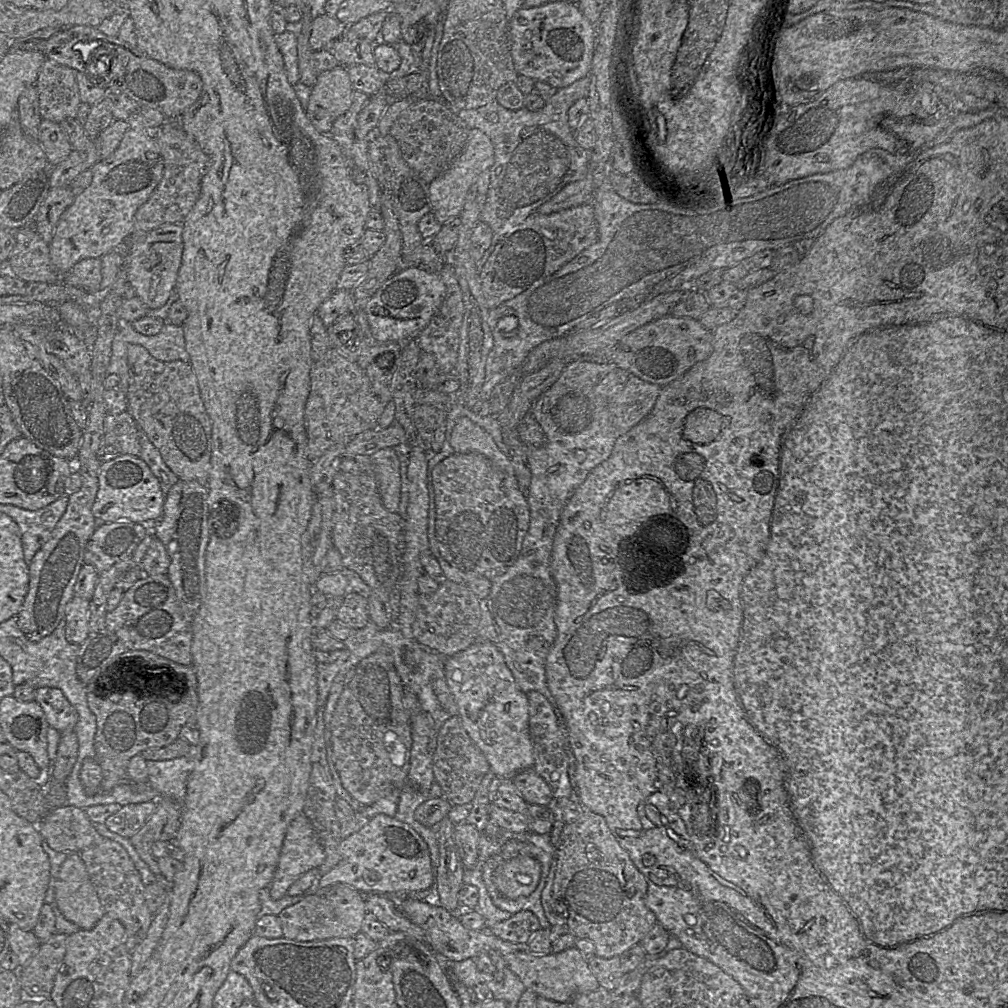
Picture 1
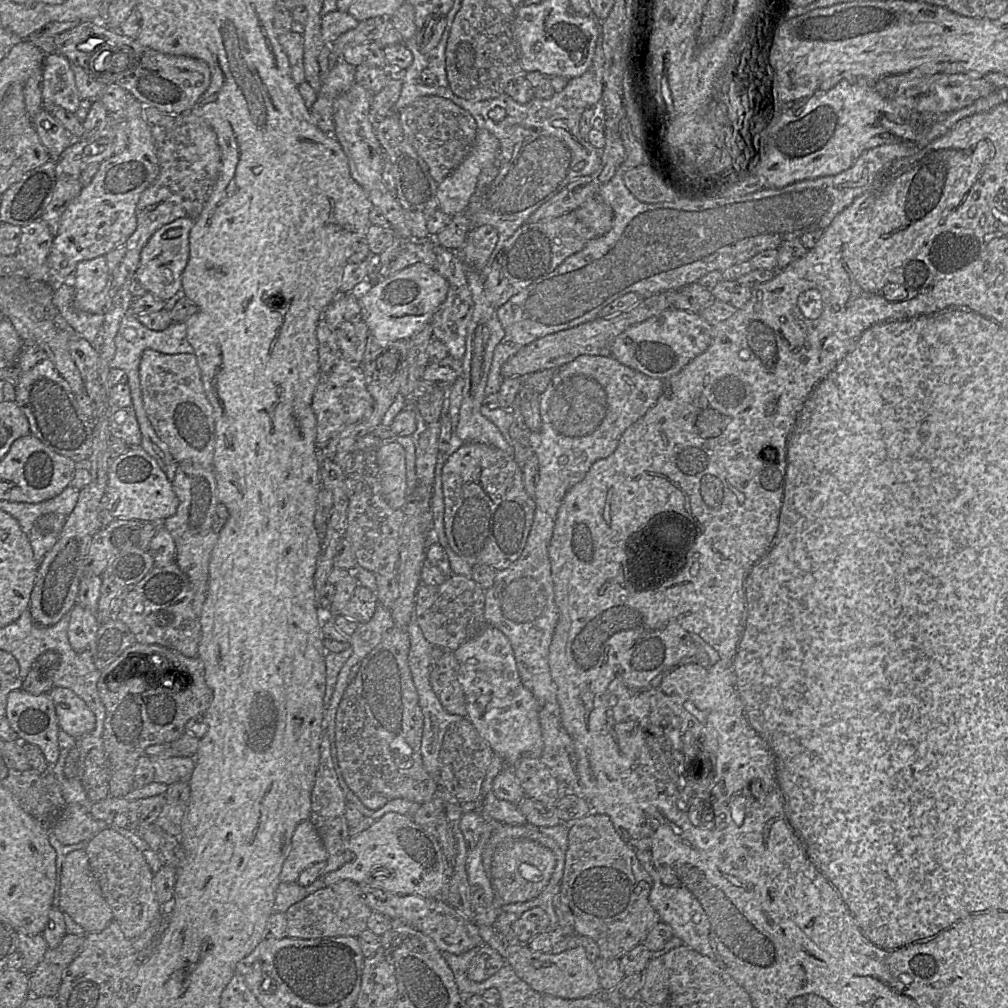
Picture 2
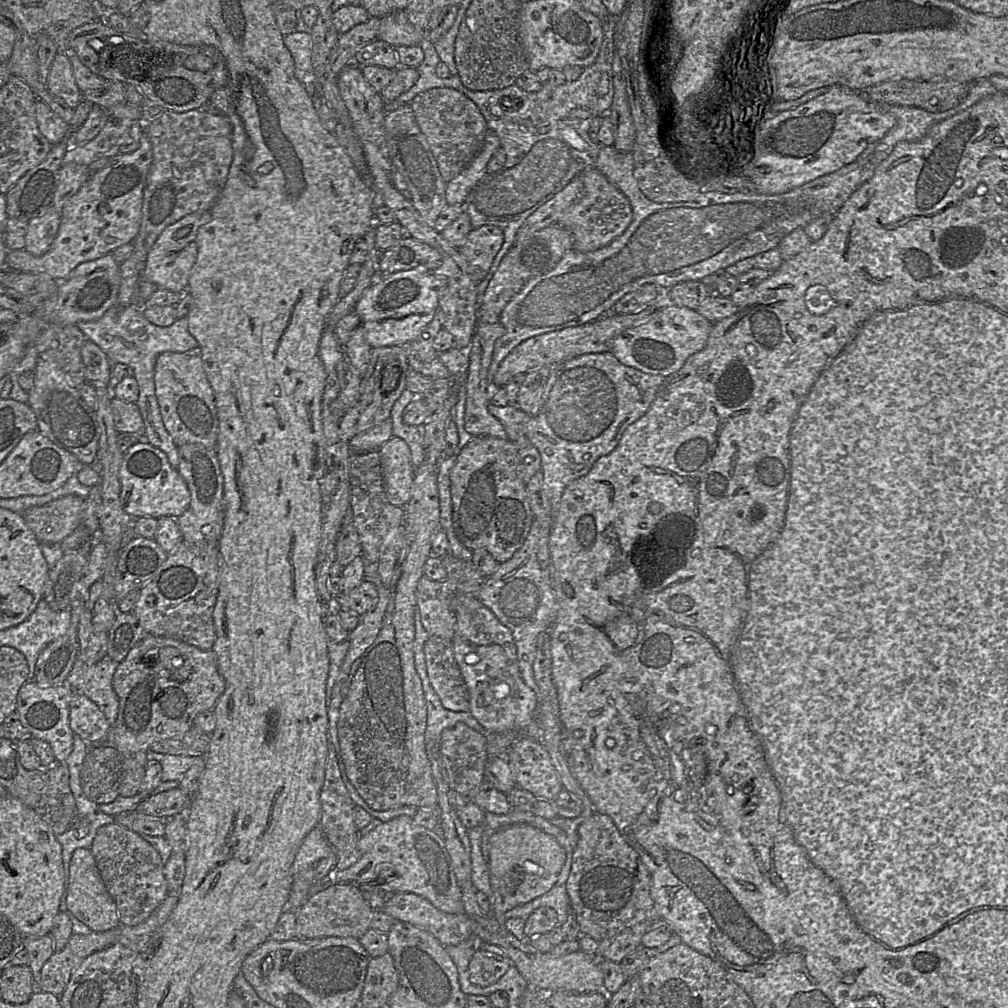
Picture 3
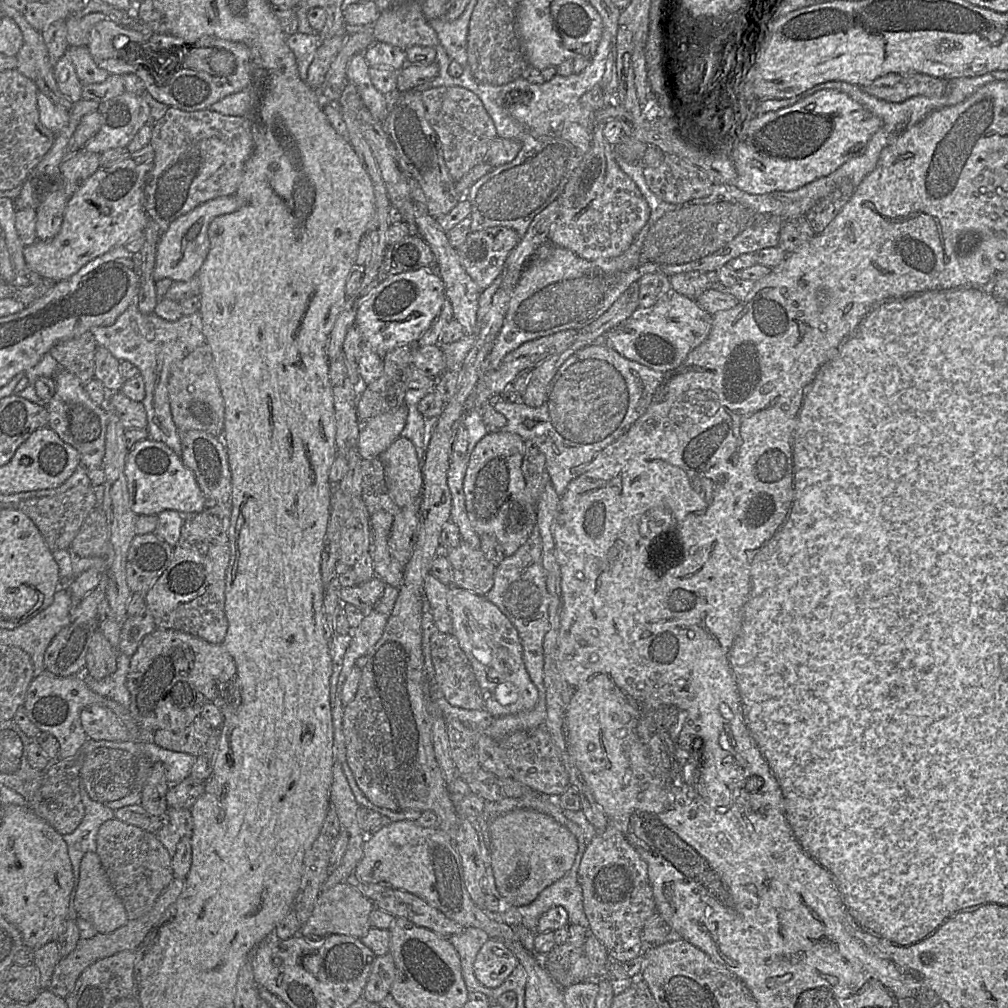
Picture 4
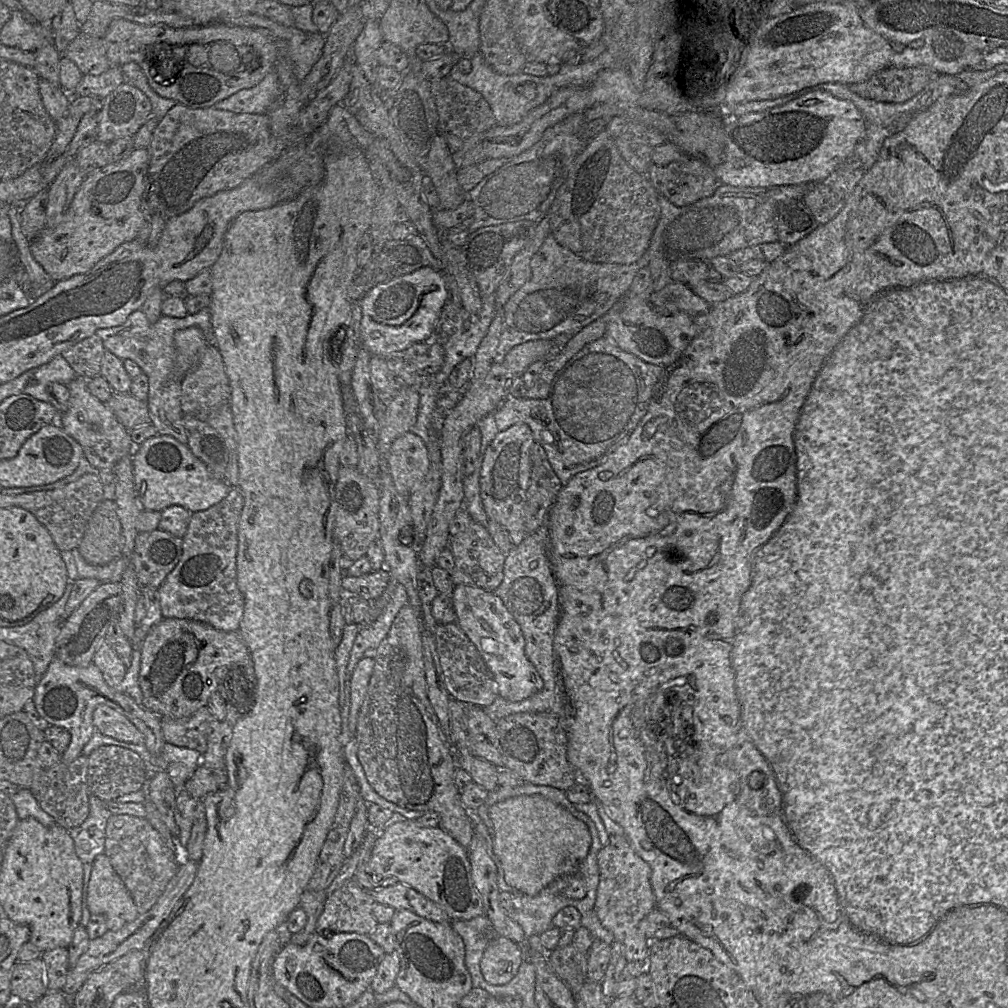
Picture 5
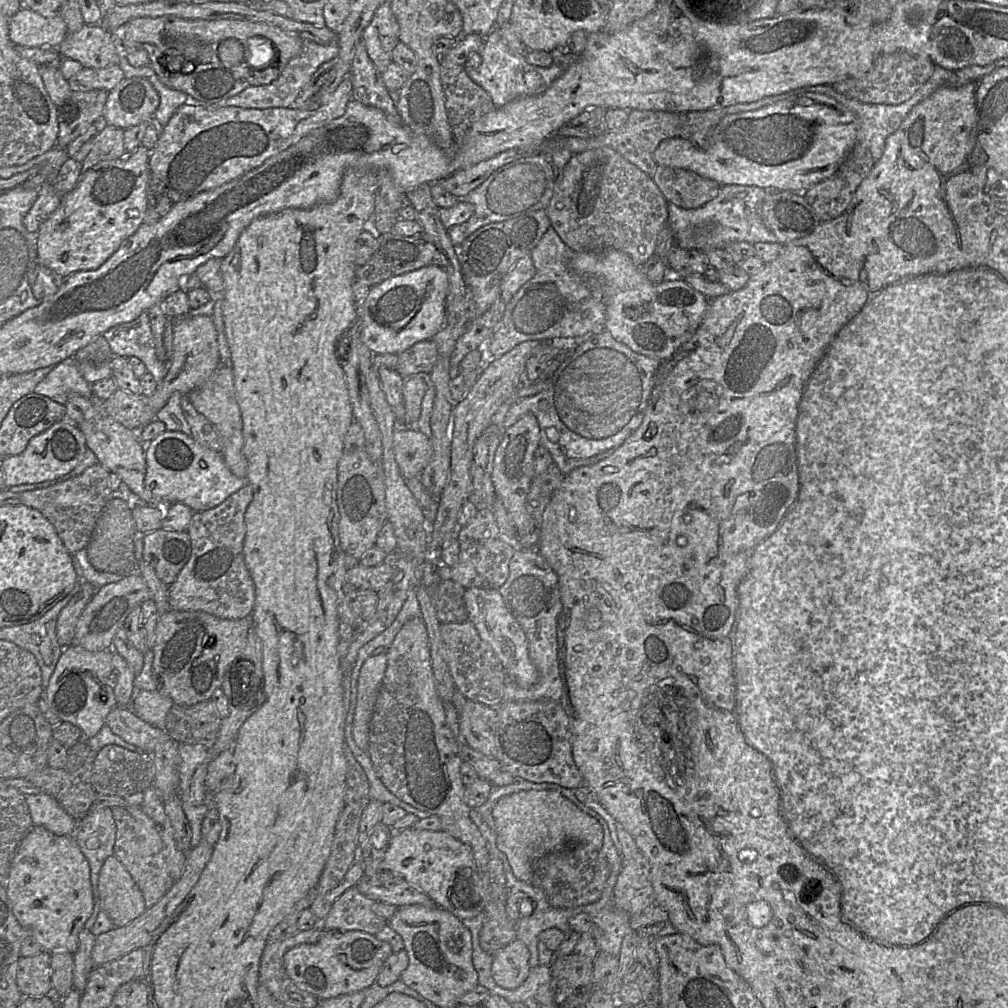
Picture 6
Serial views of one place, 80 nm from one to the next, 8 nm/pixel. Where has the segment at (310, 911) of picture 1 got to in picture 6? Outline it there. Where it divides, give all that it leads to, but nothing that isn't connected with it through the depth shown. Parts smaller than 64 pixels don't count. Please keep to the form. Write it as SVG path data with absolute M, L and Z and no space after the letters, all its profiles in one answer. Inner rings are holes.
M355 886L350 887L331 905L323 923L324 930L359 930L375 935L388 920L372 911L374 902L361 894Z

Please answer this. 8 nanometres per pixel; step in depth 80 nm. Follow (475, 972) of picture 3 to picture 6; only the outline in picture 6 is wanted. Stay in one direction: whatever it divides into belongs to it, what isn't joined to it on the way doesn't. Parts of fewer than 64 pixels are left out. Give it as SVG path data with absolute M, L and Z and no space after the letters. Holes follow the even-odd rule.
M517 939L495 953L491 969L495 983L511 990L521 986L531 969L529 957L529 949Z

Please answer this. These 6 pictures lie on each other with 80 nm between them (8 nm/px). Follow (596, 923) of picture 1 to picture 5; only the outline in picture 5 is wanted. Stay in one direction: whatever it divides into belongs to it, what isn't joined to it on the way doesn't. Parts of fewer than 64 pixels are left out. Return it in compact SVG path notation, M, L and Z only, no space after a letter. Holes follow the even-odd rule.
M628 844L616 847L604 846L597 854L599 883L594 910L604 928L613 934L614 942L620 942L627 962L646 962L651 940L639 930L642 919L656 909L651 885L649 865Z

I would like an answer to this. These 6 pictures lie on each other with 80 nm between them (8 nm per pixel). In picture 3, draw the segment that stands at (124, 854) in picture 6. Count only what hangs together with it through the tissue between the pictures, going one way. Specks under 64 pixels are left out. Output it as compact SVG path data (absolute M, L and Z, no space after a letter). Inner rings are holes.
M114 821L98 829L90 850L101 878L115 901L120 925L135 926L142 923L168 895L164 862L143 835Z

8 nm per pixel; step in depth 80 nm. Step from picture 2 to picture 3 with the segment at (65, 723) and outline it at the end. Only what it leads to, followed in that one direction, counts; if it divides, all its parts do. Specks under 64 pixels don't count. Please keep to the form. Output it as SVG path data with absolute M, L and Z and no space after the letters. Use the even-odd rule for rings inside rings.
M74 693L70 702L70 727L81 739L96 742L107 738L112 725L91 699Z

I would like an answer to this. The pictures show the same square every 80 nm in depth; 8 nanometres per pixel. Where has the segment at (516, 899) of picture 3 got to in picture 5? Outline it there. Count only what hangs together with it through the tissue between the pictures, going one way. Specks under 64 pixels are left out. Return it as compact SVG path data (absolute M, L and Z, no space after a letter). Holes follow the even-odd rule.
M518 795L497 802L489 808L489 818L494 830L493 852L501 862L505 882L528 896L538 894L559 876L576 872L592 844L592 835L583 821L563 806L539 795Z

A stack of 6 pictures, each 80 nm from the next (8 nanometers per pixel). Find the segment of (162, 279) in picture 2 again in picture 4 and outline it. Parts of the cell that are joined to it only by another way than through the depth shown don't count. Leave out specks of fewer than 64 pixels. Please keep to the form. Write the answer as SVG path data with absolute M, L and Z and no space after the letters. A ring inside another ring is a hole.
M225 195L206 201L171 222L157 243L153 280L157 282L168 278L174 282L186 282L196 277L209 252L209 224L216 217L232 213L238 207L239 201L235 195Z

